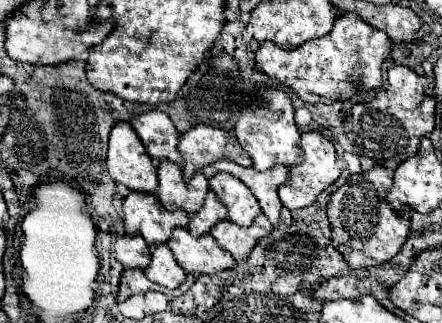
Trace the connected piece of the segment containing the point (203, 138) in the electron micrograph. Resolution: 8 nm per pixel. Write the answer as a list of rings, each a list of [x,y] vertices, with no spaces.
[[[193,125],[189,131],[185,131],[181,135],[181,141],[179,141],[179,153],[185,159],[185,167],[183,167],[185,181],[189,181],[187,177],[191,177],[195,171],[203,169],[205,165],[209,165],[221,157],[231,159],[243,167],[251,167],[251,159],[247,157],[247,153],[243,153],[239,141],[235,141],[235,135],[231,131],[225,131],[225,129],[219,129],[213,125]]]

